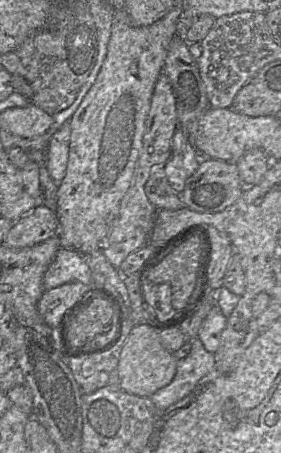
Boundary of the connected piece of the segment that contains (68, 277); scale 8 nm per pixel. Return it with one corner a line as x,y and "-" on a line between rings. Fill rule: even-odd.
60,247
43,276
43,289
50,290
70,282
92,285
91,270
86,256
75,250

